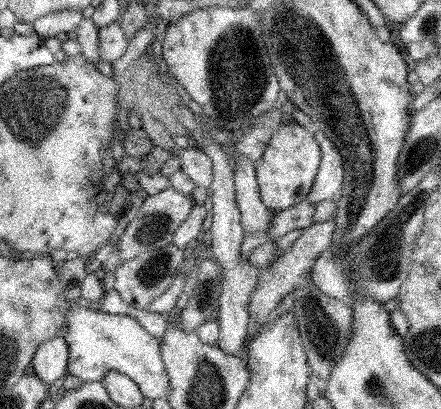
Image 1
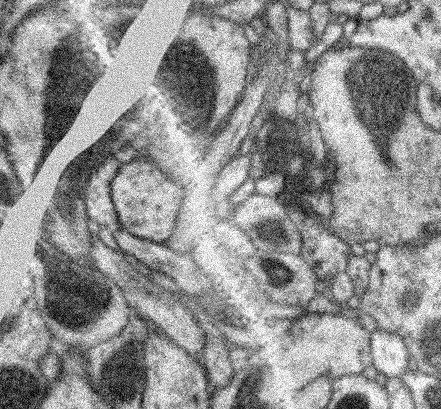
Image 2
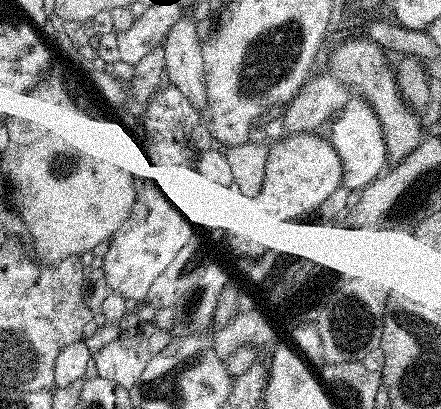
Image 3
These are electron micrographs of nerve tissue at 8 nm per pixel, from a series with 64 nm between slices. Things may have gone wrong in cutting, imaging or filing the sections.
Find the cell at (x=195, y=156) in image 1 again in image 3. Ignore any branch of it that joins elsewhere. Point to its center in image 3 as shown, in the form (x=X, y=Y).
(x=212, y=168)

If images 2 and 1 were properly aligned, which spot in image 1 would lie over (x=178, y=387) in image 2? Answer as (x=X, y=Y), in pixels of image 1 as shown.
(x=275, y=356)

